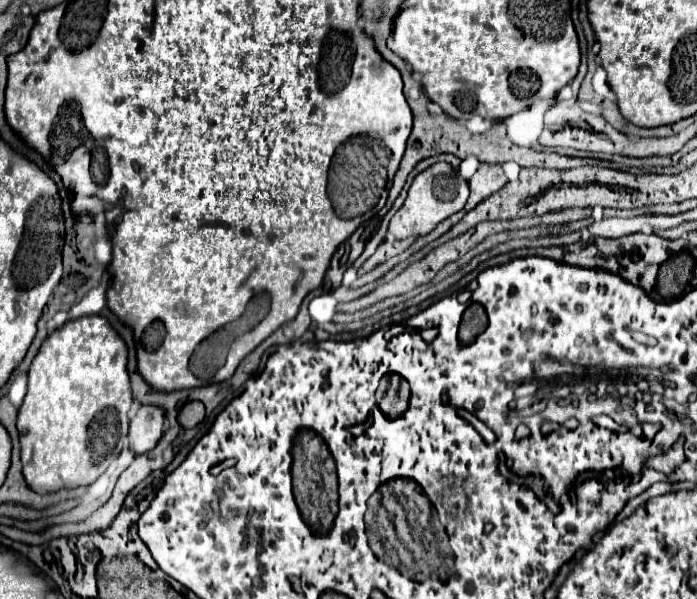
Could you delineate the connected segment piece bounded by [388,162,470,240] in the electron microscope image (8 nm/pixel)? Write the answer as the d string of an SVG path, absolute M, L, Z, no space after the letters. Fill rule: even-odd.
M438 162L438 164L430 166L428 170L420 172L414 178L414 182L412 182L412 186L408 190L406 202L402 204L402 208L390 220L388 232L396 240L404 240L404 238L410 238L410 236L414 236L414 238L424 236L424 234L432 232L442 220L446 220L448 216L462 210L466 200L468 200L468 194L470 194L468 182L462 180L450 164Z

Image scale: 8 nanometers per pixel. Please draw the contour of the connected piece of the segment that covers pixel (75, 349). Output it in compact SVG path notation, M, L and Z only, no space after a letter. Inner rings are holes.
M82 316L78 320L66 322L60 330L56 330L54 334L50 334L46 338L40 352L32 360L32 366L28 370L28 392L26 392L24 402L18 410L20 460L22 460L22 474L24 474L26 484L32 486L32 490L36 494L52 494L52 492L58 492L58 490L72 490L72 488L90 486L92 482L96 482L106 472L106 468L112 464L112 460L122 452L122 448L126 444L130 406L132 406L132 392L130 392L130 380L128 380L128 372L126 372L126 344L124 344L124 340L112 330L108 320L104 320L102 316Z

